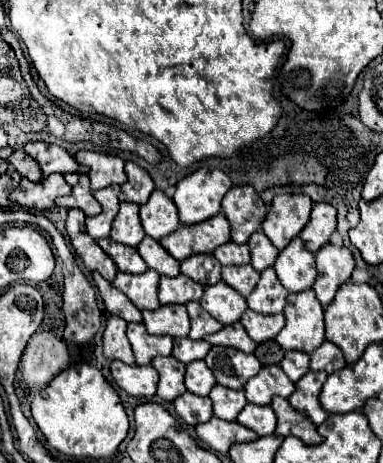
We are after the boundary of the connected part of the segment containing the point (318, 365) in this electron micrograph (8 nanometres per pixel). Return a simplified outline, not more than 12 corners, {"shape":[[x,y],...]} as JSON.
{"shape":[[325,341],[311,355],[311,371],[335,373],[347,365],[341,349]]}

